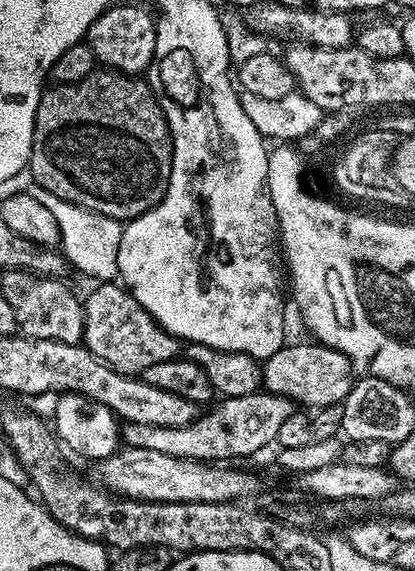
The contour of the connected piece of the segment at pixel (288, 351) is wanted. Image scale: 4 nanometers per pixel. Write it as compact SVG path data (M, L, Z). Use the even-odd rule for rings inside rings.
M316 341L308 342L290 342L288 345L281 347L279 353L271 353L271 357L264 360L261 366L262 388L275 393L279 397L287 397L293 404L300 405L305 409L316 409L326 407L327 405L335 405L336 403L344 403L347 393L351 393L355 382L353 362L339 349L331 349L330 347L326 347L324 343Z

